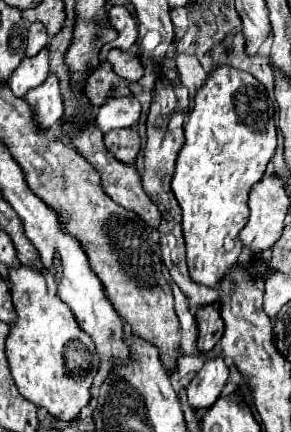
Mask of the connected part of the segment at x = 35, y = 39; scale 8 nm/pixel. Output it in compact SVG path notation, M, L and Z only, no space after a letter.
M31 23L29 35L27 35L27 57L35 57L43 47L47 47L49 33L43 27L43 23Z

